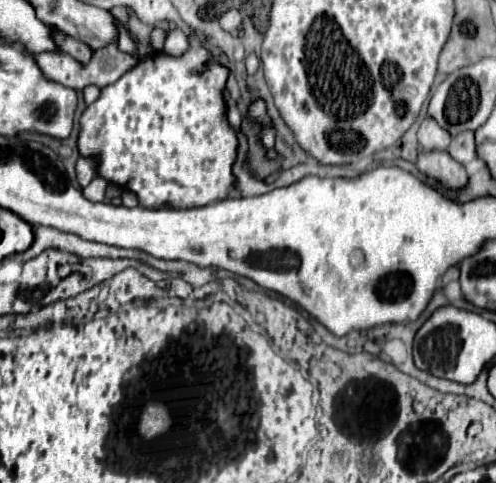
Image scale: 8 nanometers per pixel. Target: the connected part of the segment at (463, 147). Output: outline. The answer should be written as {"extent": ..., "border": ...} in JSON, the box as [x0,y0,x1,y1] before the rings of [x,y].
{"extent":[449,131,477,165],"border":[[[461,131],[453,137],[449,149],[451,157],[455,157],[455,161],[459,161],[461,165],[469,163],[471,159],[475,159],[477,151],[475,151],[475,137],[473,137],[473,131]]]}

